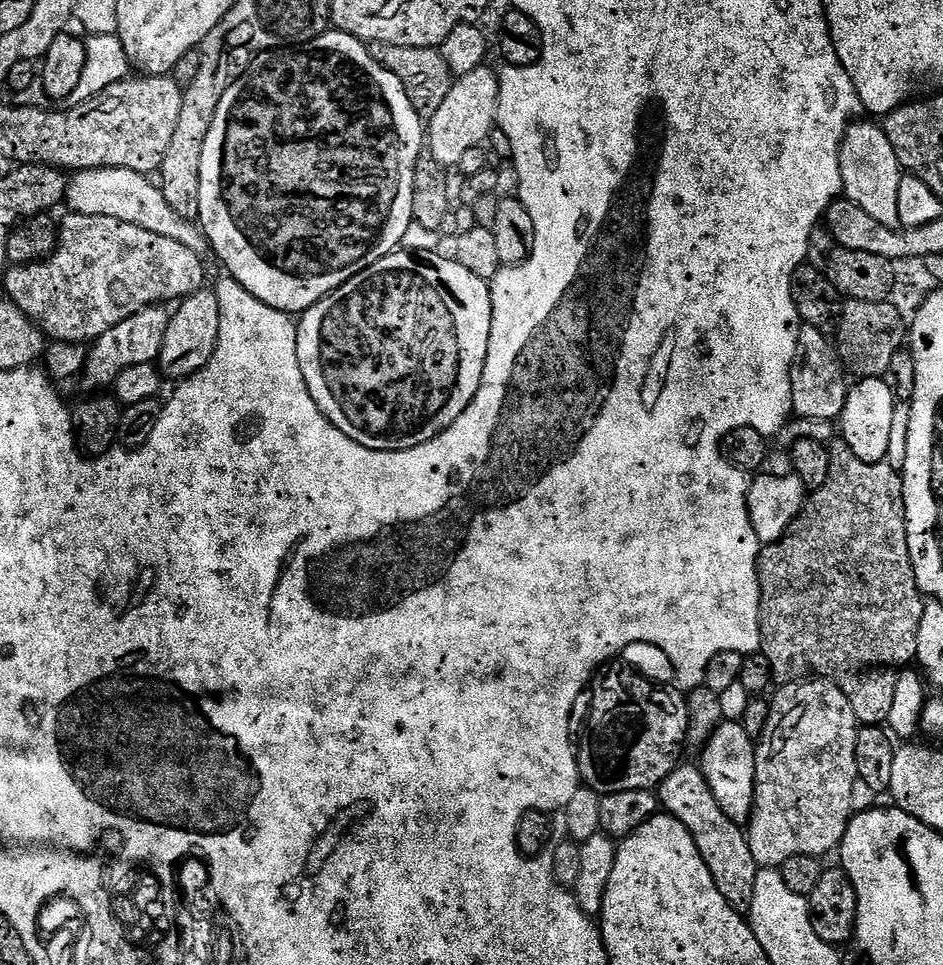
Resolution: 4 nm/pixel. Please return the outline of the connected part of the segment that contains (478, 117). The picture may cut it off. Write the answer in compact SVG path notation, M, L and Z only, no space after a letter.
M491 66L470 70L470 74L455 77L450 94L446 94L442 106L438 106L438 111L426 124L427 151L445 169L455 169L462 162L466 150L481 147L491 137L493 128L497 127L499 93L500 77L497 69Z

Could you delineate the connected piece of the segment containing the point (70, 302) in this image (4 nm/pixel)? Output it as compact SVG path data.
M105 216L68 217L58 224L58 239L51 256L39 264L18 264L3 273L7 299L17 304L38 325L45 337L67 344L94 342L110 326L118 326L126 318L138 314L138 310L153 306L164 306L194 294L205 287L205 261L180 242L162 238L162 234L150 234L142 226L130 222L118 222L118 218Z

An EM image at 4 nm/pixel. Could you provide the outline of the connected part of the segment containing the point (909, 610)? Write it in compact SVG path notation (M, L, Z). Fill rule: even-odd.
M843 439L835 440L828 448L830 474L824 485L815 489L805 499L804 509L800 511L796 521L788 527L784 537L773 544L763 545L760 549L760 651L766 658L770 658L772 678L777 685L803 682L811 676L828 680L834 686L838 686L838 690L842 690L846 698L850 698L850 706L854 706L854 714L861 725L884 726L887 725L890 710L894 706L894 686L898 686L900 673L911 665L908 663L916 660L918 626L922 626L926 600L916 586L914 566L910 562L903 475L886 462L879 464L862 462Z

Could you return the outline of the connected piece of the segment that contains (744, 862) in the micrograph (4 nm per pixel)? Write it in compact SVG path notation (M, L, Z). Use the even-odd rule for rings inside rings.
M692 762L681 763L660 783L659 803L667 815L673 816L682 822L682 826L686 826L686 830L690 830L690 838L694 838L694 846L698 846L698 854L702 854L722 898L730 902L735 912L746 914L754 902L758 865L754 862L754 854L750 854L745 829L722 814L722 808L715 801L703 772L695 763L688 763Z

